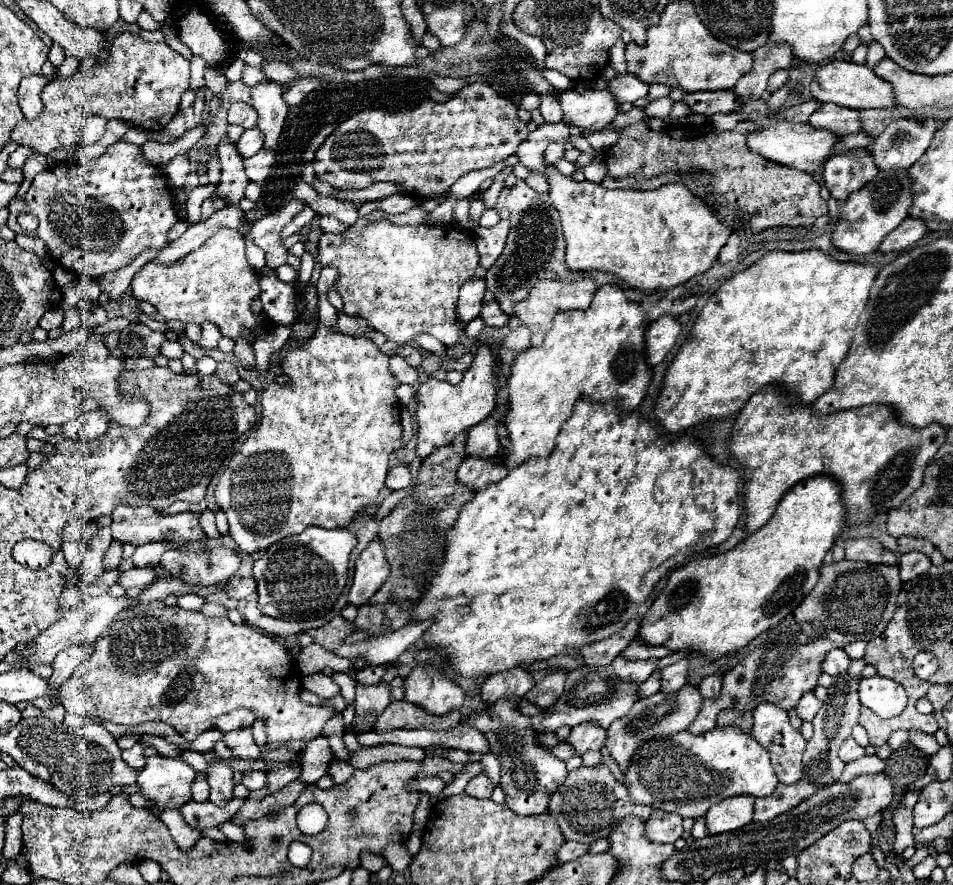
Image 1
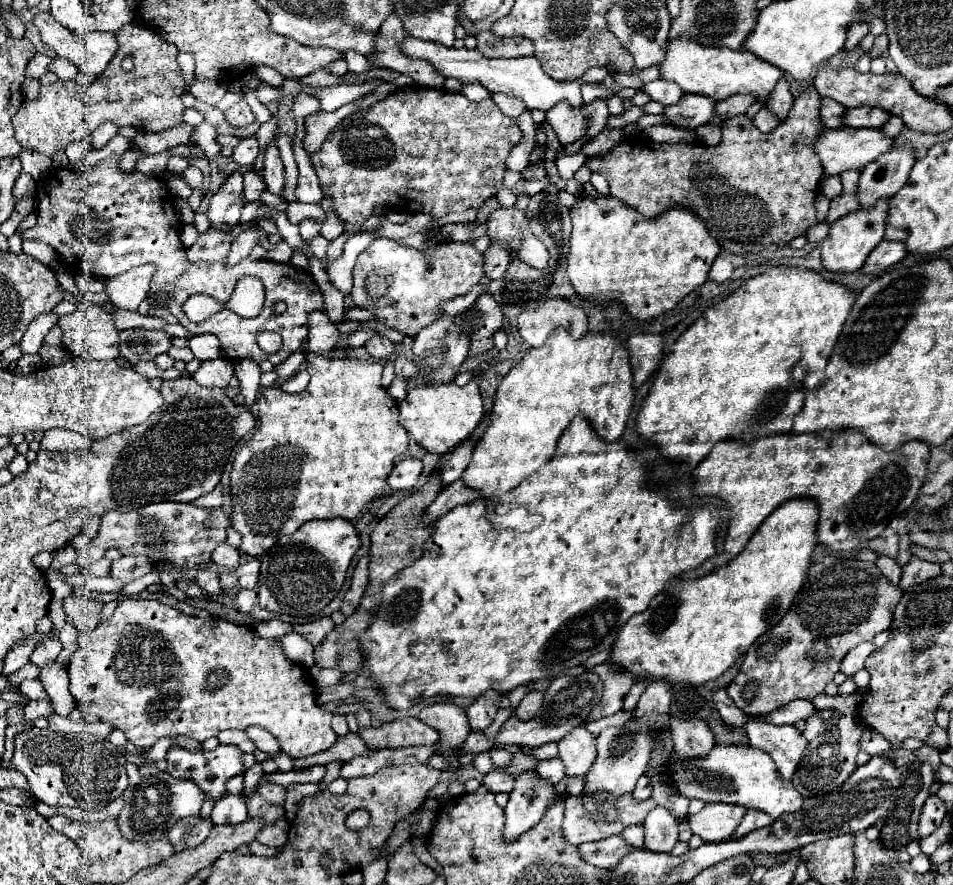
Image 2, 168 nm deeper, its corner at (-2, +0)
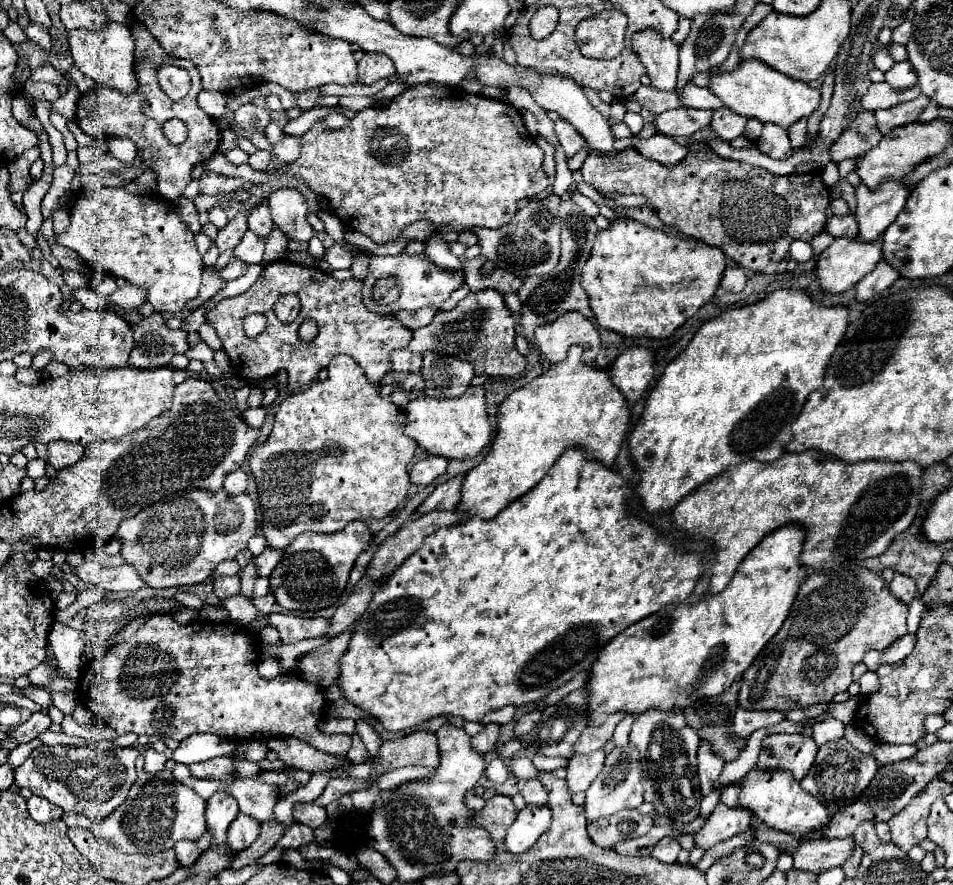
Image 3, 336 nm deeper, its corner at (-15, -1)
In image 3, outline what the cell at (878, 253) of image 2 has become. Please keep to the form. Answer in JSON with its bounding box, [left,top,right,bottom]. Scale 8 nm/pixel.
[855,261,899,303]

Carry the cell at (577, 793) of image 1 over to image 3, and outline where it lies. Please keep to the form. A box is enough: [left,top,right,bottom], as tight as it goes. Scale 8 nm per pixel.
[587,809,653,849]

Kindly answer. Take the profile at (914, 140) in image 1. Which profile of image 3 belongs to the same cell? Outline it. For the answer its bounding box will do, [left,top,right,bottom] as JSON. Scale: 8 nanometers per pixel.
[855,181,909,243]

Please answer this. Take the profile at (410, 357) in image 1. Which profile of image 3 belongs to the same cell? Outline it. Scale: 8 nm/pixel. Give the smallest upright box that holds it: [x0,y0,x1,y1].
[403,373,425,391]

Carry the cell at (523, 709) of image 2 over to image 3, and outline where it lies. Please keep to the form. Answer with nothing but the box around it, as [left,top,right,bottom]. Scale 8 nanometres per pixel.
[513,709,541,737]

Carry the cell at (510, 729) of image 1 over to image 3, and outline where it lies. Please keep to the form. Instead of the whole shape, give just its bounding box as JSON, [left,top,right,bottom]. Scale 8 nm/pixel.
[505,805,551,853]

